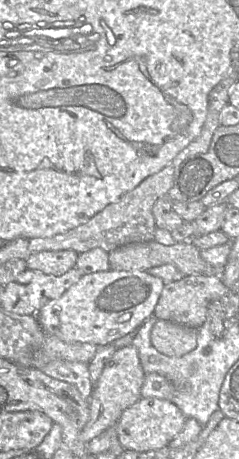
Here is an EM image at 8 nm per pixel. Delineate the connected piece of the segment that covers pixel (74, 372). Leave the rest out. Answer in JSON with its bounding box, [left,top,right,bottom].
[38,360,94,401]

